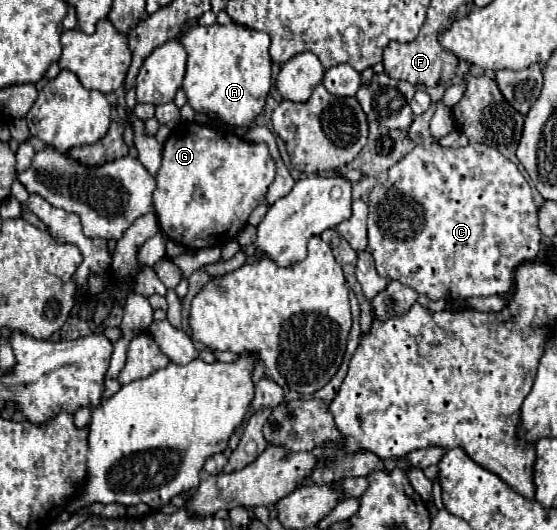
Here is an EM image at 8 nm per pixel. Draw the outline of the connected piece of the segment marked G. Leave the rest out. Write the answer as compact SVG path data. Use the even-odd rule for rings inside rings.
M183 122L179 124L163 146L163 164L157 172L157 190L153 192L155 214L163 236L185 246L187 250L201 250L211 246L225 246L245 228L249 214L265 202L265 192L277 176L277 164L267 144L243 142L233 134L219 134L213 128Z

